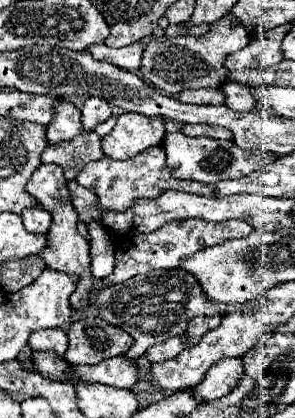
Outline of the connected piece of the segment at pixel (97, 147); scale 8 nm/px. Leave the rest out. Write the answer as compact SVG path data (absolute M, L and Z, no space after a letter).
M83 131L77 139L65 141L65 143L53 143L47 145L43 151L43 163L55 163L63 167L65 179L71 181L77 177L77 173L95 159L101 159L101 137L97 133Z

